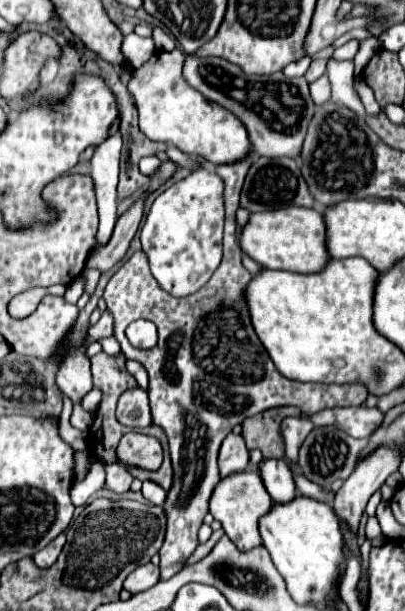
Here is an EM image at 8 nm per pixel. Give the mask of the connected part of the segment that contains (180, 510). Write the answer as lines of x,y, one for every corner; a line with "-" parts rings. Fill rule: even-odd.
247,157
247,161
219,165
215,169
225,183
223,261
203,289
185,299
171,297
157,285
149,271
147,255
139,251
111,277
103,295
107,311
113,317
113,337
119,341
123,355
139,361
149,373
153,423
161,425
169,437
175,481
163,505
167,513
167,537
159,551
161,581
179,573
187,557
199,545
197,531
203,525
203,517
209,513
211,493
221,479
217,453
221,441
237,423
281,405
295,405
303,413
315,413
325,407
359,407
367,399
367,389
363,389
363,385
301,383
283,377
253,329
245,299
245,289
253,275
241,263
241,249
235,237
239,193
251,161
253,157
-
135,319
149,319
157,325
159,343
153,349
137,349
127,341
125,329

